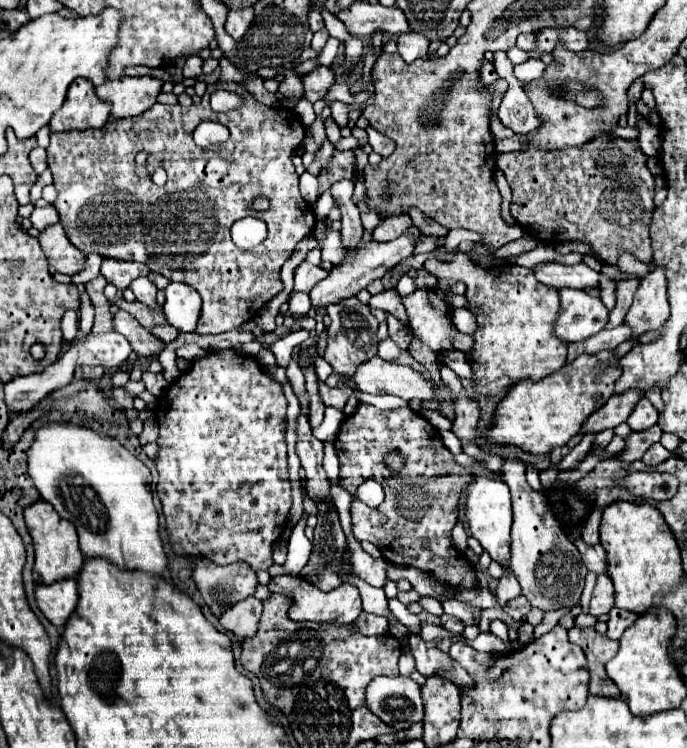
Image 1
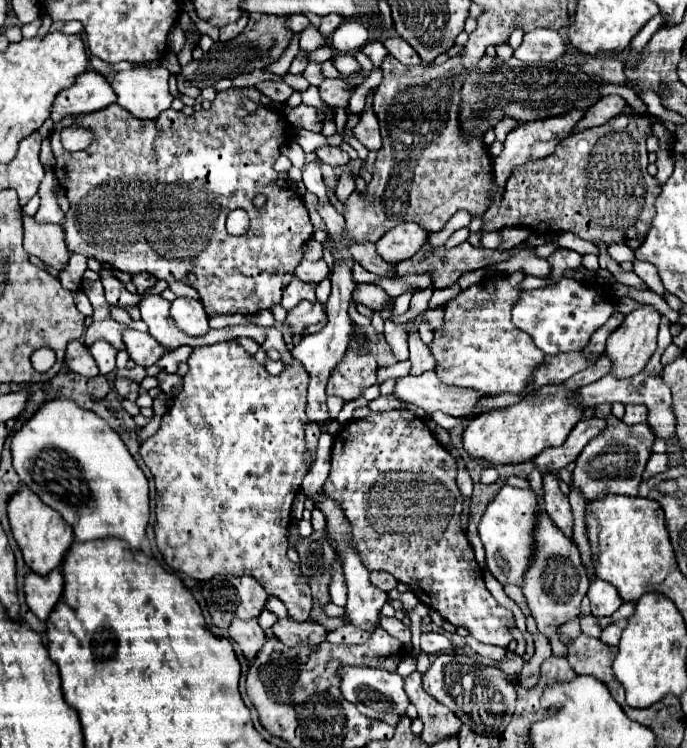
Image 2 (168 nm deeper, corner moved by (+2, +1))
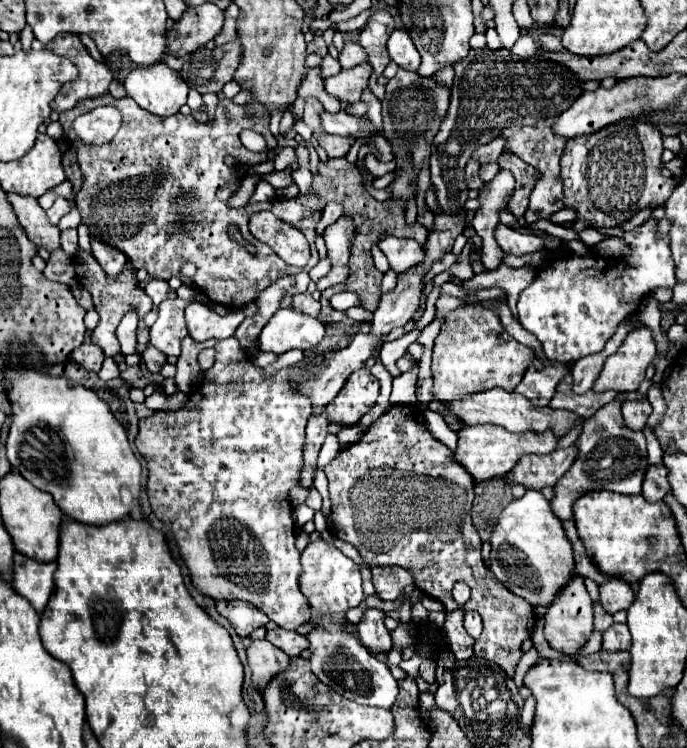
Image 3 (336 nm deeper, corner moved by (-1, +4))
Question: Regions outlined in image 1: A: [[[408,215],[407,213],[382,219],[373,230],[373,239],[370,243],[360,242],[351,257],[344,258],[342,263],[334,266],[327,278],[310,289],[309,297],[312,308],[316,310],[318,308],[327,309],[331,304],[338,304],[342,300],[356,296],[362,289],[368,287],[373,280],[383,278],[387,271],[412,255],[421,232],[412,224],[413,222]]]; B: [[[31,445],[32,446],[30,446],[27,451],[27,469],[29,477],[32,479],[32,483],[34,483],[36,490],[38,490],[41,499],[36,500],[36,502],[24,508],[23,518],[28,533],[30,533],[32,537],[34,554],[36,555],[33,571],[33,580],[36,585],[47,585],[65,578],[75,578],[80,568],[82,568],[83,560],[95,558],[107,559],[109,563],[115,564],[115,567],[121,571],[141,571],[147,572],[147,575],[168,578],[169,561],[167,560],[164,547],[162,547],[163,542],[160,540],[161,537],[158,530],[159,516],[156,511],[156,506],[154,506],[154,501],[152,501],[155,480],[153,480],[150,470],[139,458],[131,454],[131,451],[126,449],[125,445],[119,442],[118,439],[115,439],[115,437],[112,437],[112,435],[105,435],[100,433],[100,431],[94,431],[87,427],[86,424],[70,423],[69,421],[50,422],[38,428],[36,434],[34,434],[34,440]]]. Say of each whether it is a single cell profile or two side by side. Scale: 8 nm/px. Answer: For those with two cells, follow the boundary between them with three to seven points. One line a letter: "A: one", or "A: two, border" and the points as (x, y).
A: two, border (412, 224), (399, 236), (389, 241), (376, 241), (372, 239)
B: two, border (41, 499), (47, 501), (60, 516), (72, 524), (77, 533), (79, 549), (85, 558)

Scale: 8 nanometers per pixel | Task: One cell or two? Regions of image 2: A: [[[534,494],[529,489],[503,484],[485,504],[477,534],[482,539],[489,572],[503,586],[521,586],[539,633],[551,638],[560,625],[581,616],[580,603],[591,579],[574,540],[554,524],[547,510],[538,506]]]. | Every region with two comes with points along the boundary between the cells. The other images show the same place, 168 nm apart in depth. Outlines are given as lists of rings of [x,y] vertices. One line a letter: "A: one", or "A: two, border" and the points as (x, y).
A: two, border (537, 505), (533, 513), (531, 554), (528, 557), (527, 566), (520, 579), (521, 585)

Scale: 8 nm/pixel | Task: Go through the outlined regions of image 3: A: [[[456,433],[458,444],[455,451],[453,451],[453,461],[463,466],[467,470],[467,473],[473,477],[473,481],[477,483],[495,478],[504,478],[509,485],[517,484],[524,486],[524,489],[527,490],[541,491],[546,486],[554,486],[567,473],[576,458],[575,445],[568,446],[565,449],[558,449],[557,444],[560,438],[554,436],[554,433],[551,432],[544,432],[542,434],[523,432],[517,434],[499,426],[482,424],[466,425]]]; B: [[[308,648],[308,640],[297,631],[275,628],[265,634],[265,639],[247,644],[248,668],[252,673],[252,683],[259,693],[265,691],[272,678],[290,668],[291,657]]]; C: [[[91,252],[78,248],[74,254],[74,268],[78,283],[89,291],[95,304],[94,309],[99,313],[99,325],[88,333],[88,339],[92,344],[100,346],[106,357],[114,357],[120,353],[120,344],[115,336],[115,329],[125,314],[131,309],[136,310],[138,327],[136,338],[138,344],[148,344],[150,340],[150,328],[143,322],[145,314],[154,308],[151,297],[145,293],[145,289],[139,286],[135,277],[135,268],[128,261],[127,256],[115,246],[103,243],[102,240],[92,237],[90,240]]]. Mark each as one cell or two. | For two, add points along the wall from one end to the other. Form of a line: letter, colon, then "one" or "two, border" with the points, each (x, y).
A: two, border (557, 449), (555, 448), (548, 453), (523, 455), (504, 477)
B: two, border (263, 639), (270, 641), (290, 657)
C: two, border (91, 251), (96, 261), (109, 276), (115, 276), (128, 261)

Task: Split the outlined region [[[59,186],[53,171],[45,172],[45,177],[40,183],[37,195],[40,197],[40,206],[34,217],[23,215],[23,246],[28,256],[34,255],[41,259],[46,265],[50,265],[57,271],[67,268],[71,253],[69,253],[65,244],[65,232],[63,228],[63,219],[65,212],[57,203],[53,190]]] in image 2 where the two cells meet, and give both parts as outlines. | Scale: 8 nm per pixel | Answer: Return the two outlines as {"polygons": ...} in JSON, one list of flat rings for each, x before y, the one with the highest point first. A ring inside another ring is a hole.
{"polygons":[[[53,171,45,172,45,177,37,191,37,195,40,197,40,206,38,212,33,217,38,224,63,224,65,212,59,207,55,195,53,195,53,190,57,186,59,186,59,183,57,183]],[[23,215,23,246,28,256,38,257,57,271,68,266,71,253,66,248,61,223,38,224,32,217]]]}

